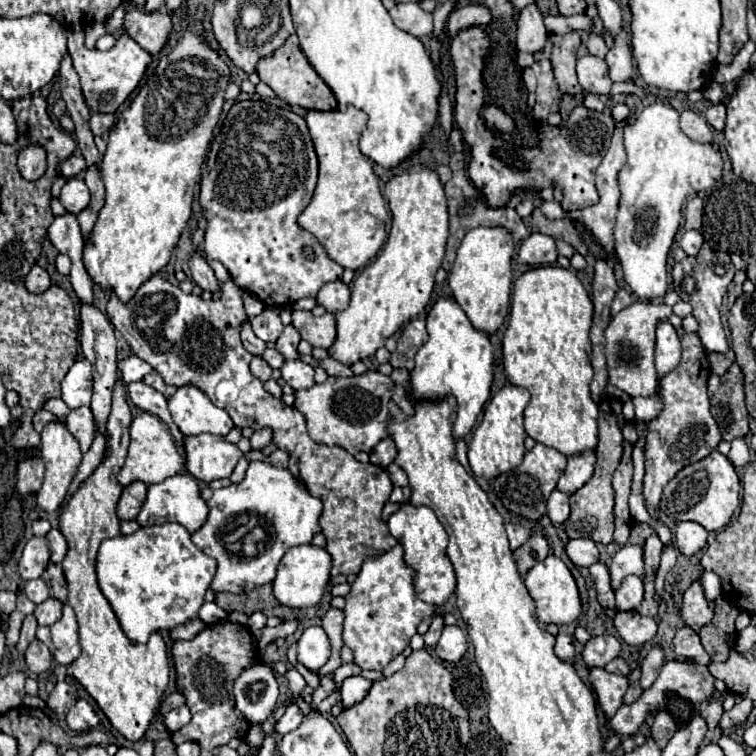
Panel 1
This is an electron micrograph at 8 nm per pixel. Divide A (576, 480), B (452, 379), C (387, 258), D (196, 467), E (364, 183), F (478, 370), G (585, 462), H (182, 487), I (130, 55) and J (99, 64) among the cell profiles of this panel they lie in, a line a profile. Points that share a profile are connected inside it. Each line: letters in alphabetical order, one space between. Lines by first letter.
A G
B F
C
D
E
H
I J

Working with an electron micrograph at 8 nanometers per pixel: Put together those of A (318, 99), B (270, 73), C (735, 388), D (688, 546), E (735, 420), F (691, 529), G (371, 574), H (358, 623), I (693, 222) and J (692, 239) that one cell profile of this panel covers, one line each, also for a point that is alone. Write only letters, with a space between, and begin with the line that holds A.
A B
C E
D F
G H
I
J

